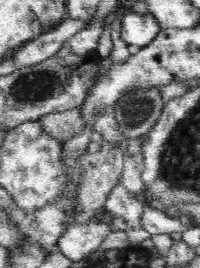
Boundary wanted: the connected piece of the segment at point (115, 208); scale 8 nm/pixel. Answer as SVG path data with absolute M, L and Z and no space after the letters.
M122 182L118 183L108 195L104 210L122 218L130 228L143 228L142 214L147 202L139 202L135 195L129 193Z

